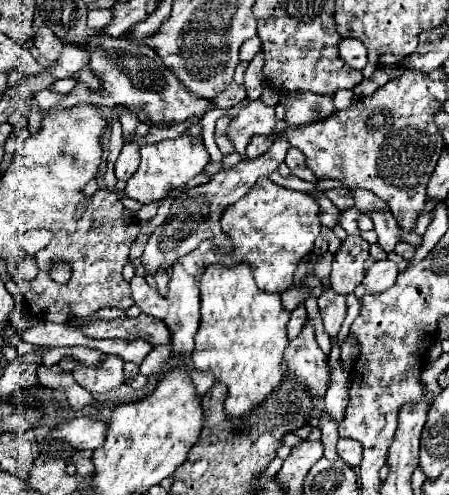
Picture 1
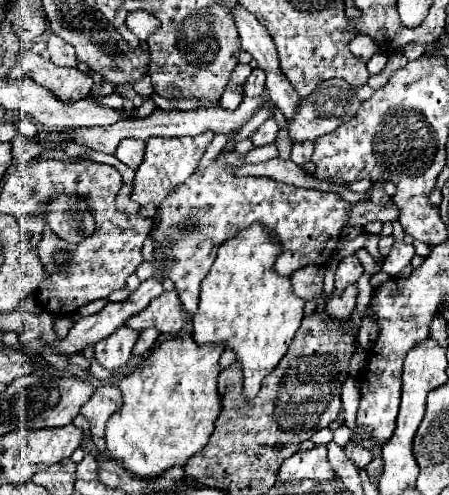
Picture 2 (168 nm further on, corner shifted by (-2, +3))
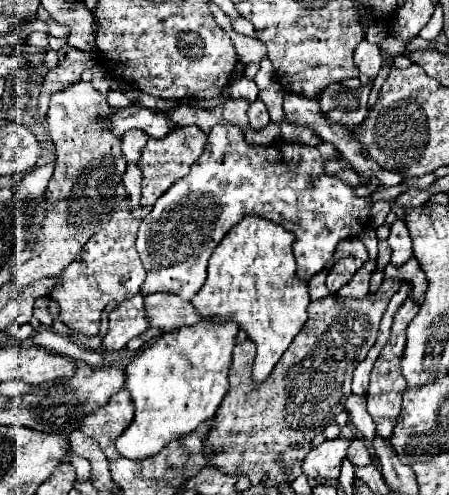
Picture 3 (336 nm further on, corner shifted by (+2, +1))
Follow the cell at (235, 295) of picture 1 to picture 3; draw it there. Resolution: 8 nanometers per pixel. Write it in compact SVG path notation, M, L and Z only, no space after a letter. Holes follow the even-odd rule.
M254 215L244 217L214 249L208 263L208 279L192 299L192 305L202 319L224 317L246 331L248 339L256 345L252 367L254 385L268 379L272 367L308 319L306 307L310 303L310 295L306 283L296 277L292 243L294 235L282 225Z

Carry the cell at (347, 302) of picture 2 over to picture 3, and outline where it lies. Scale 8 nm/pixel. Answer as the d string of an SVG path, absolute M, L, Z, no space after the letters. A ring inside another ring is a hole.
M370 259L362 265L362 269L350 279L350 283L346 283L336 295L338 299L362 299L368 295L368 283L370 283L370 273L374 271L376 261Z

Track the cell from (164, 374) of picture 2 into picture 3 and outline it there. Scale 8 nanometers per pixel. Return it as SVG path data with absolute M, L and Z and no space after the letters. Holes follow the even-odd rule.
M198 321L196 325L162 333L150 347L146 347L138 357L134 357L134 361L126 367L124 389L130 393L136 411L130 427L126 427L126 431L116 439L116 449L124 457L136 463L144 461L146 457L160 453L170 441L190 435L192 431L196 431L198 425L214 417L228 391L228 367L232 363L236 333L238 325L232 321Z

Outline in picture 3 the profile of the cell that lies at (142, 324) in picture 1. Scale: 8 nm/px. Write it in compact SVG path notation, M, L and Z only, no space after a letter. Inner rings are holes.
M150 293L144 297L144 313L150 327L162 331L174 331L184 325L196 325L200 317L196 315L190 301L182 301L170 293Z

